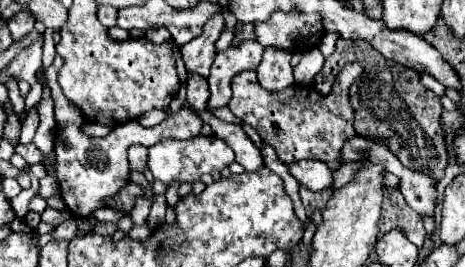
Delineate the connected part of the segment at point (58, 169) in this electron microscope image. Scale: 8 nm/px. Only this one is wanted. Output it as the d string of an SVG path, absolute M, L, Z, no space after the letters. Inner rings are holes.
M57 55L53 65L45 71L47 85L53 95L53 105L55 105L55 161L53 161L53 171L55 179L61 187L61 197L69 211L77 217L89 217L91 211L103 207L103 199L113 197L123 189L129 181L129 163L127 163L127 149L133 143L141 143L145 147L151 147L163 139L193 139L199 135L203 121L195 111L189 107L181 107L175 113L169 113L167 119L155 127L143 127L137 121L115 127L107 137L91 137L81 131L85 117L77 107L73 107L71 101L61 93L61 87L57 83L57 71L61 69L63 59Z

